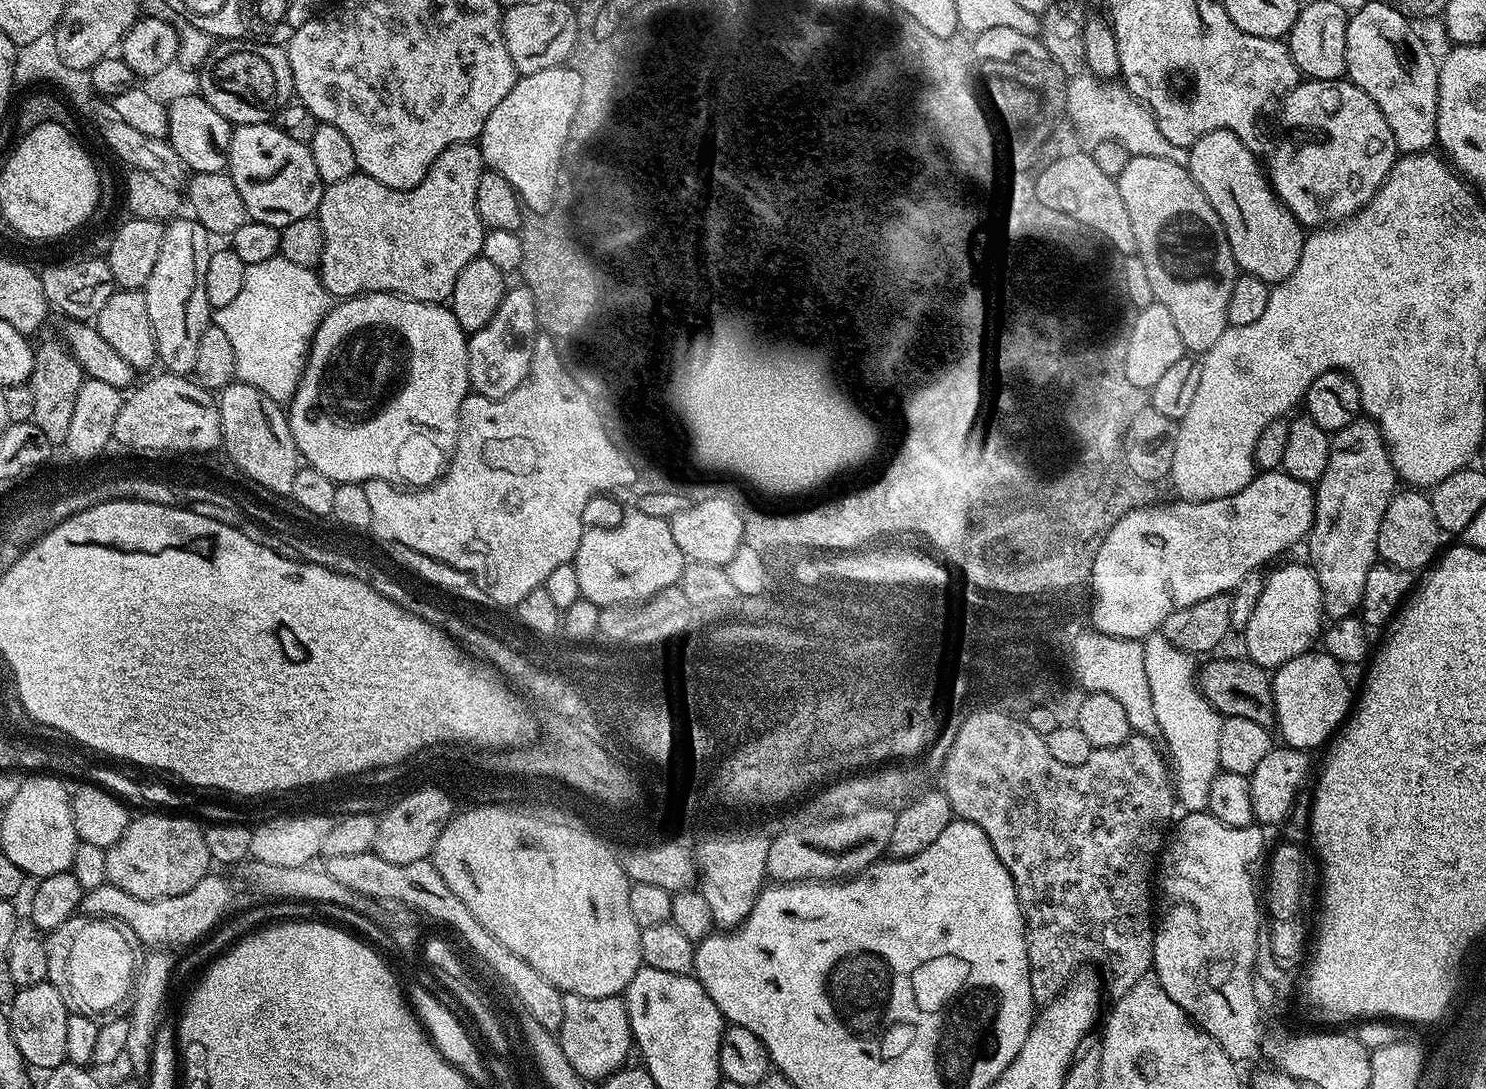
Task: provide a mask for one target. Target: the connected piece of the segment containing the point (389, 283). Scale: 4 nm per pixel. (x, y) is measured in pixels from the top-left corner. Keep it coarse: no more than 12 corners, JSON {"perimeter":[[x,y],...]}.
{"perimeter":[[475,143],[325,187],[333,298],[439,304],[484,251]]}

